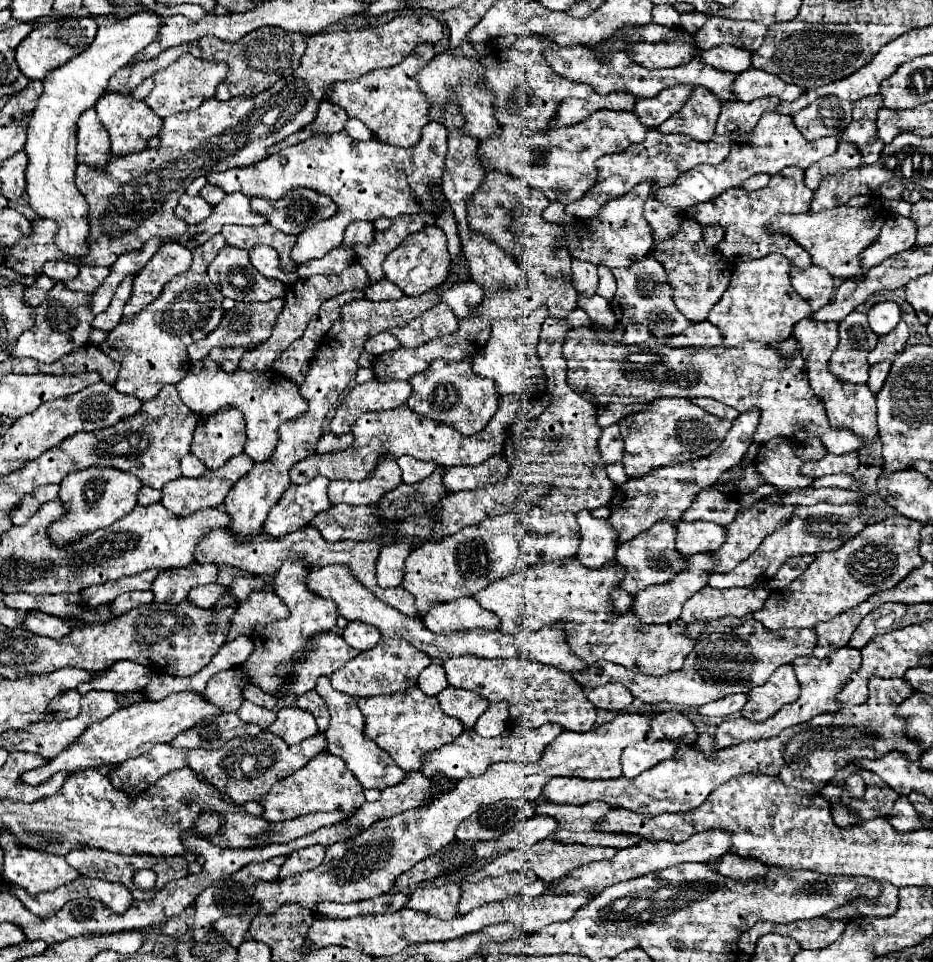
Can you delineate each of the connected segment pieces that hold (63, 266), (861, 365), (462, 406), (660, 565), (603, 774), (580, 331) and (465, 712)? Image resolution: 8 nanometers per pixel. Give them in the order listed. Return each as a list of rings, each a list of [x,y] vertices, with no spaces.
[[[55,260],[55,262],[47,262],[43,266],[43,274],[53,278],[53,280],[61,280],[61,282],[67,282],[67,280],[73,280],[77,274],[79,274],[79,266],[71,264],[71,262],[61,262],[61,260]]]
[[[851,312],[843,324],[839,324],[839,346],[831,354],[829,368],[843,380],[853,384],[867,382],[867,354],[875,348],[877,334],[867,324],[867,314]]]
[[[467,356],[459,362],[435,360],[435,362],[431,362],[431,366],[425,372],[415,374],[411,378],[413,394],[407,400],[409,408],[427,418],[449,424],[465,436],[481,432],[499,406],[499,394],[495,392],[495,382],[491,382],[487,378],[479,378],[471,370],[471,358],[473,356]]]
[[[657,522],[651,530],[639,534],[635,540],[619,544],[617,548],[617,562],[625,568],[625,580],[621,584],[621,588],[635,596],[639,590],[643,590],[645,586],[655,586],[655,584],[663,584],[663,582],[671,582],[671,578],[675,574],[679,574],[679,570],[687,570],[689,562],[683,554],[677,552],[675,548],[675,524],[669,522]]]
[[[647,708],[643,712],[625,712],[617,714],[613,720],[597,726],[591,732],[563,732],[555,738],[555,744],[547,746],[543,758],[535,764],[513,764],[513,762],[497,762],[489,766],[485,774],[477,778],[463,778],[457,786],[449,792],[439,796],[431,806],[421,806],[415,810],[405,810],[395,818],[385,818],[375,822],[363,834],[327,846],[327,856],[321,866],[315,870],[307,870],[303,874],[289,876],[285,880],[263,882],[255,884],[253,902],[257,902],[257,914],[271,916],[285,904],[301,904],[303,908],[313,908],[319,902],[361,902],[393,890],[395,880],[399,874],[413,868],[417,862],[433,856],[443,846],[447,846],[455,838],[457,826],[469,818],[481,806],[493,804],[497,800],[517,798],[535,802],[543,786],[555,776],[569,776],[569,778],[619,778],[621,776],[621,752],[631,742],[645,740],[649,732],[651,718],[657,714],[655,708]]]
[[[581,326],[567,332],[563,354],[567,360],[567,384],[583,398],[591,400],[593,404],[637,404],[637,402],[651,402],[653,398],[713,398],[719,400],[737,412],[747,412],[757,408],[761,412],[761,422],[755,430],[753,440],[763,444],[771,438],[785,436],[791,440],[807,440],[813,436],[823,438],[823,444],[831,454],[845,454],[845,452],[859,452],[865,442],[859,442],[855,434],[847,434],[847,430],[831,430],[827,422],[827,414],[823,410],[823,402],[811,390],[807,382],[807,366],[797,350],[791,356],[783,356],[773,346],[765,346],[761,342],[745,342],[745,350],[741,348],[671,348],[663,340],[655,338],[643,344],[623,344],[623,334],[619,330],[603,330],[595,326]]]
[[[451,686],[441,690],[437,694],[437,700],[447,716],[459,718],[463,722],[465,730],[473,730],[477,718],[489,708],[487,700],[481,698],[479,694],[473,694],[469,690],[457,690]]]

